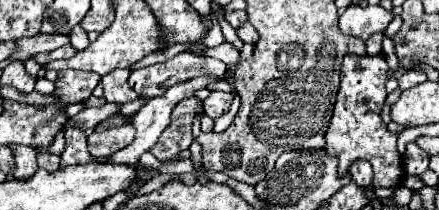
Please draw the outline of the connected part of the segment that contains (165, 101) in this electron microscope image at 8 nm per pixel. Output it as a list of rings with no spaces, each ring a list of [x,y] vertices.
[[[199,76],[199,78],[195,78],[195,80],[187,80],[187,82],[181,82],[181,84],[171,86],[163,96],[151,98],[151,100],[131,118],[131,124],[133,124],[135,130],[137,130],[135,140],[133,140],[127,148],[115,152],[111,158],[107,158],[107,160],[103,160],[103,162],[107,162],[107,164],[127,164],[127,166],[131,166],[131,168],[139,168],[139,158],[141,158],[141,154],[149,152],[149,150],[155,146],[155,142],[157,142],[157,138],[161,136],[163,128],[167,128],[167,124],[169,124],[169,120],[171,120],[171,112],[173,112],[175,104],[177,104],[179,100],[185,100],[185,98],[195,96],[195,92],[201,90],[203,86],[207,86],[209,82],[217,82],[217,80],[215,80],[213,76]]]

